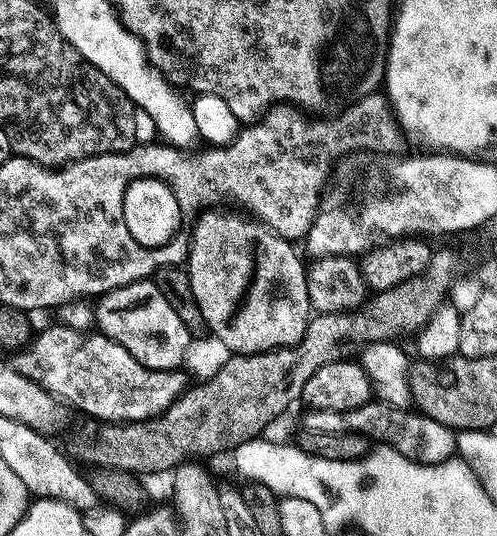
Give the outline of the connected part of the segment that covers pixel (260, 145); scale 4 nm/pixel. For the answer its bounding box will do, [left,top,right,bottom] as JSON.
[206,92,403,243]

